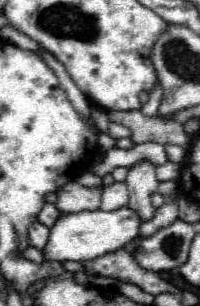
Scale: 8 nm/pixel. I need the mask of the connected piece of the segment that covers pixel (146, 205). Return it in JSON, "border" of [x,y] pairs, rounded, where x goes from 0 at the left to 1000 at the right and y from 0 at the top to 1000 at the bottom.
{"border":[[[710,526],[670,546],[650,546],[650,565],[630,578],[640,624],[650,624],[650,663],[640,683],[680,690],[710,722],[750,722],[770,709],[770,676],[760,676],[760,631],[790,618],[790,585],[780,585],[780,552],[760,533]]]}

